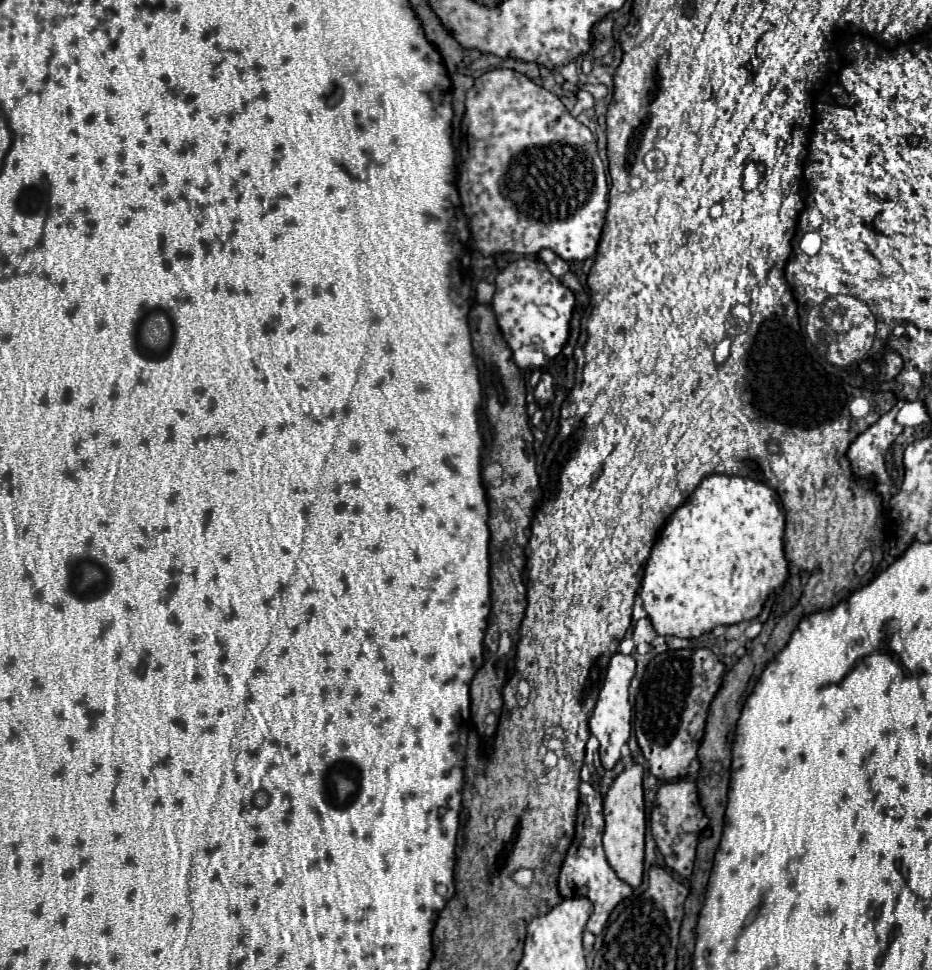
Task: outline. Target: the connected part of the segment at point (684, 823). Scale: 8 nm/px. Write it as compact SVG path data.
M672 781L672 783L664 783L658 789L656 803L654 803L652 813L650 813L652 837L658 845L658 849L662 851L666 865L670 869L678 871L682 877L690 877L690 873L692 873L698 833L706 825L708 825L708 819L698 805L698 789L692 781Z

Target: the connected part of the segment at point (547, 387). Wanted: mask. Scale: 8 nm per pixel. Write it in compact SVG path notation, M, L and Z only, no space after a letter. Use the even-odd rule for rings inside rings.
M543 371L538 381L538 385L534 387L534 397L538 401L540 407L544 407L546 403L550 403L554 399L554 389L552 389L552 375L548 371Z

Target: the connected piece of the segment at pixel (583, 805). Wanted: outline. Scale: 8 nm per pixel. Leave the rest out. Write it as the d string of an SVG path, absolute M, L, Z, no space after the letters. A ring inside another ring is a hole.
M590 783L580 785L580 803L578 803L578 819L576 819L576 837L566 853L562 863L562 871L558 877L558 891L562 897L588 897L594 905L592 917L586 925L588 931L598 935L606 919L610 917L612 909L632 893L632 887L622 881L616 871L608 865L604 849L602 849L602 831L604 831L604 813L602 813L602 795L592 789Z

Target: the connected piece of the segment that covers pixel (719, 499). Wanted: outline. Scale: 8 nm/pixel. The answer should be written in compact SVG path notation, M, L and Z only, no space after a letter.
M706 477L688 501L670 515L660 539L650 551L650 563L644 571L640 597L654 631L660 635L694 639L710 633L718 625L734 625L758 617L768 595L788 577L788 561L784 557L782 539L784 511L778 503L776 491L750 477Z

